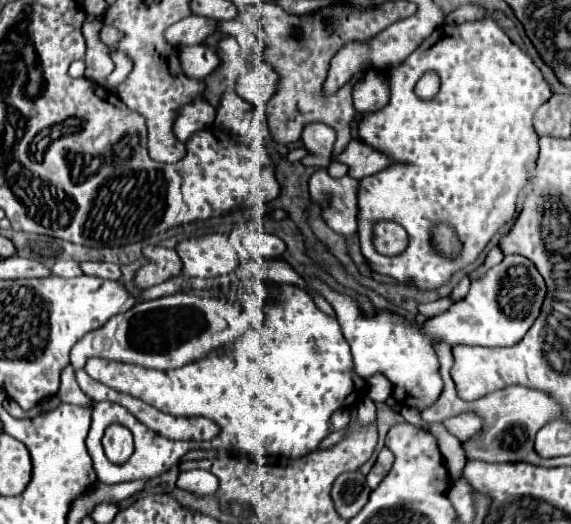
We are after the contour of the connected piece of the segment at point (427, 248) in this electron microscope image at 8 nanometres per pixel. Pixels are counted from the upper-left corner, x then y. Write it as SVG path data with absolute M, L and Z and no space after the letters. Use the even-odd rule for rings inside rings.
M490 16L470 24L434 30L434 34L426 38L402 66L388 72L388 82L392 92L388 106L364 114L358 124L362 142L394 158L394 164L388 170L362 178L362 202L358 202L360 246L374 272L392 276L404 284L412 278L412 284L424 290L438 288L446 284L456 270L474 262L502 226L508 228L510 222L514 222L516 198L528 182L526 164L536 162L538 158L532 116L536 108L552 96L552 92L530 56L520 50ZM426 70L440 70L440 92L432 100L420 100L414 94L414 86ZM378 220L398 222L408 232L408 250L392 258L378 254L370 230ZM438 222L446 222L458 232L464 248L456 260L448 260L432 248L432 226Z

